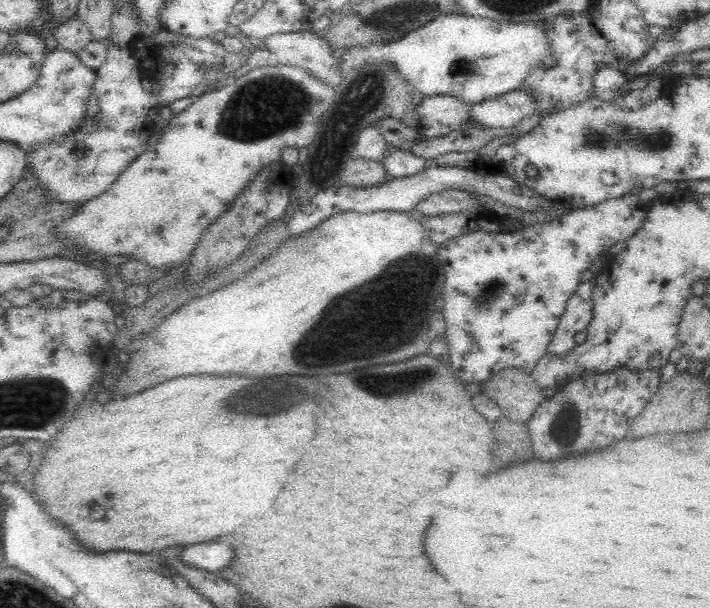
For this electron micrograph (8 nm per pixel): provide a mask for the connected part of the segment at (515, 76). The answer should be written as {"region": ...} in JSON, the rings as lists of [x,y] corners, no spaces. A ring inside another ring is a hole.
{"region":[[[442,14],[436,20],[412,30],[404,38],[396,42],[374,42],[366,48],[350,48],[350,50],[337,51],[340,73],[350,74],[352,70],[358,70],[362,64],[374,64],[374,62],[394,64],[394,69],[400,73],[404,81],[428,98],[432,96],[458,97],[467,104],[475,105],[482,101],[488,101],[511,91],[517,91],[526,76],[534,68],[551,63],[550,45],[548,37],[543,30],[543,22],[529,24],[510,24],[510,22],[494,22],[488,18],[472,18],[472,16],[454,16],[454,14]]]}

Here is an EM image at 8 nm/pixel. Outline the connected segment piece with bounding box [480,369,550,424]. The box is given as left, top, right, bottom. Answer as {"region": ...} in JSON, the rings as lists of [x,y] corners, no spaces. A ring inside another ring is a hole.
{"region":[[[512,370],[500,371],[481,384],[482,393],[504,412],[512,422],[529,422],[533,412],[549,398],[549,393],[530,375],[520,375]]]}

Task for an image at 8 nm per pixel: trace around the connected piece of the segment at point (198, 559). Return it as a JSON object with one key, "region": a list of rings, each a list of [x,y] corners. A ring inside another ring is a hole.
{"region":[[[206,542],[206,544],[188,546],[186,550],[182,550],[180,558],[192,568],[200,568],[206,572],[218,572],[218,570],[224,570],[232,562],[234,552],[220,542]]]}

